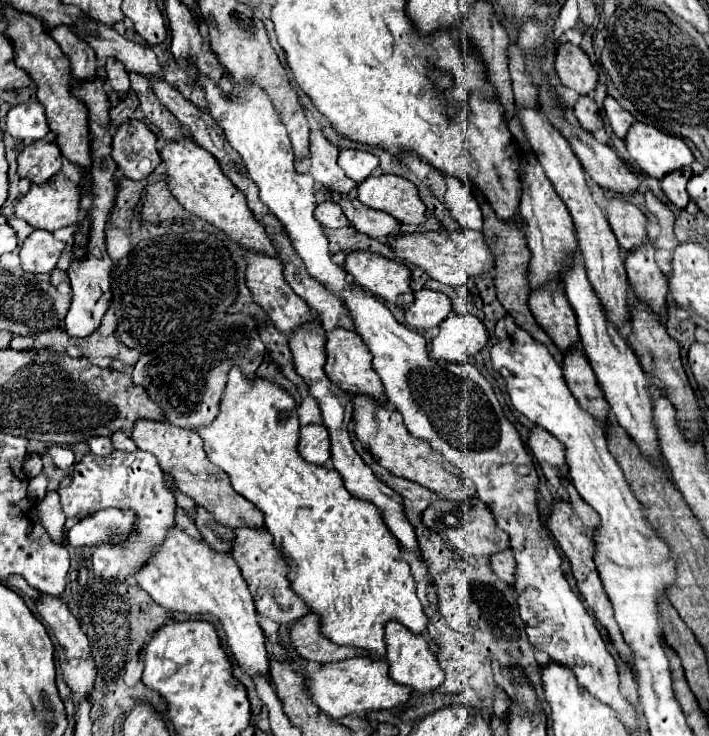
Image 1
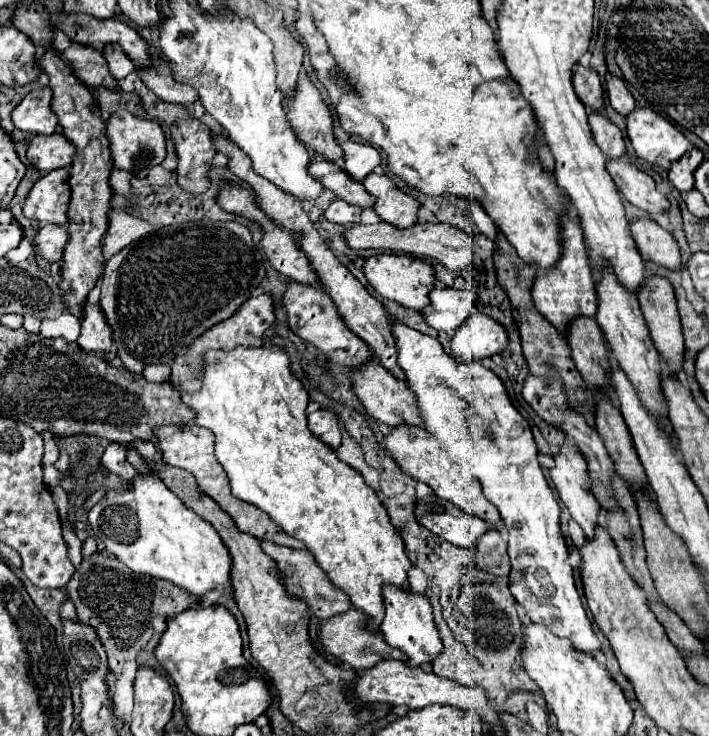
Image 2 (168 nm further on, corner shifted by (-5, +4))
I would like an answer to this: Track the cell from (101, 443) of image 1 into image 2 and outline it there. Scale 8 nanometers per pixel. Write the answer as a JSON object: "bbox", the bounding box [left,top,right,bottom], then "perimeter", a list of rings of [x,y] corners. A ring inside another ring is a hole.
{"bbox":[87,442,233,598],"perimeter":[[[109,442],[101,456],[101,466],[123,478],[129,476],[135,480],[129,490],[107,492],[87,514],[93,534],[103,542],[111,556],[121,560],[133,572],[167,580],[195,598],[201,598],[215,588],[223,588],[229,594],[233,592],[233,586],[229,584],[233,560],[211,524],[187,510],[161,480],[141,476],[127,462],[125,444]]]}

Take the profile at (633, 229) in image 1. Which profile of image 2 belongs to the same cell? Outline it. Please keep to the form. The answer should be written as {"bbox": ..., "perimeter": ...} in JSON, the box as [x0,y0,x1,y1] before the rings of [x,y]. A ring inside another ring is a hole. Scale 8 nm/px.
{"bbox":[629,216,681,270],"perimeter":[[[649,216],[635,218],[629,226],[631,226],[629,232],[631,232],[635,246],[637,246],[643,260],[657,262],[657,264],[671,268],[671,270],[681,268],[677,242],[673,240],[673,236],[665,228],[661,228]]]}

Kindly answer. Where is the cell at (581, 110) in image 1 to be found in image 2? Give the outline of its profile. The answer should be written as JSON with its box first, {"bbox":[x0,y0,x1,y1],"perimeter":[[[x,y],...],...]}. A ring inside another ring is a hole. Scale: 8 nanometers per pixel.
{"bbox":[589,112,625,158],"perimeter":[[[591,112],[589,126],[591,126],[591,132],[593,132],[597,146],[601,148],[601,152],[607,158],[621,158],[625,154],[625,142],[623,142],[621,130],[605,114]]]}

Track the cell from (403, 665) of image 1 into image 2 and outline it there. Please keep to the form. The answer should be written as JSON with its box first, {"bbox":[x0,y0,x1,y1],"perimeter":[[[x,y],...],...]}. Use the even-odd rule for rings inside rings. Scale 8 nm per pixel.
{"bbox":[381,586,443,668],"perimeter":[[[385,586],[383,600],[385,600],[385,618],[381,622],[381,632],[387,644],[405,652],[409,668],[421,668],[427,662],[435,662],[435,658],[443,652],[443,642],[433,624],[429,600],[415,592],[411,594],[403,592],[401,588],[395,588],[395,586]]]}

